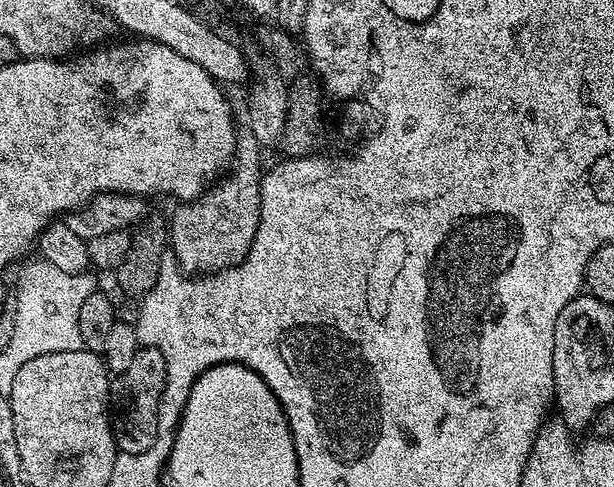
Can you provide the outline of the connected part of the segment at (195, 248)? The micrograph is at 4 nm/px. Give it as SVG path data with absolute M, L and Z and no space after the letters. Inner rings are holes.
M246 127L241 128L236 134L236 155L230 169L232 174L221 176L196 200L177 204L172 213L172 225L170 221L170 253L176 256L174 261L177 266L210 274L244 262L260 222L262 179L265 175L265 170L260 169L260 153L262 147L256 136Z

